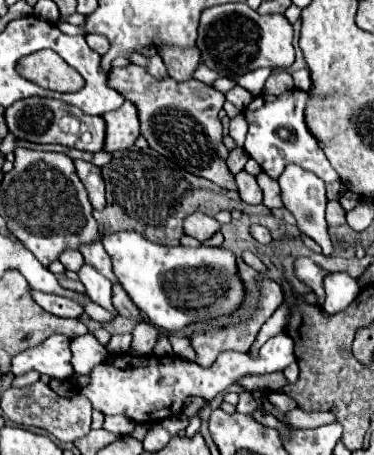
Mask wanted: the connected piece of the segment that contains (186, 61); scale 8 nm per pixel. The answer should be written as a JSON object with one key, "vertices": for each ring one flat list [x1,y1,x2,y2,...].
{"vertices":[[163,45,157,51,157,55,163,59,163,63,167,67,167,75,177,79,177,81,191,79,193,71,201,63,197,47,185,47,185,49,179,47,177,49,177,47,171,47,171,45]]}

